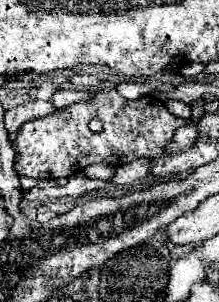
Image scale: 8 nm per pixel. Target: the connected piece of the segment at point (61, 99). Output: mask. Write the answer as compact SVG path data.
M57 90L53 96L51 96L51 104L55 108L65 108L73 102L81 102L81 100L89 100L89 92L83 90L83 92L67 92L67 90Z

